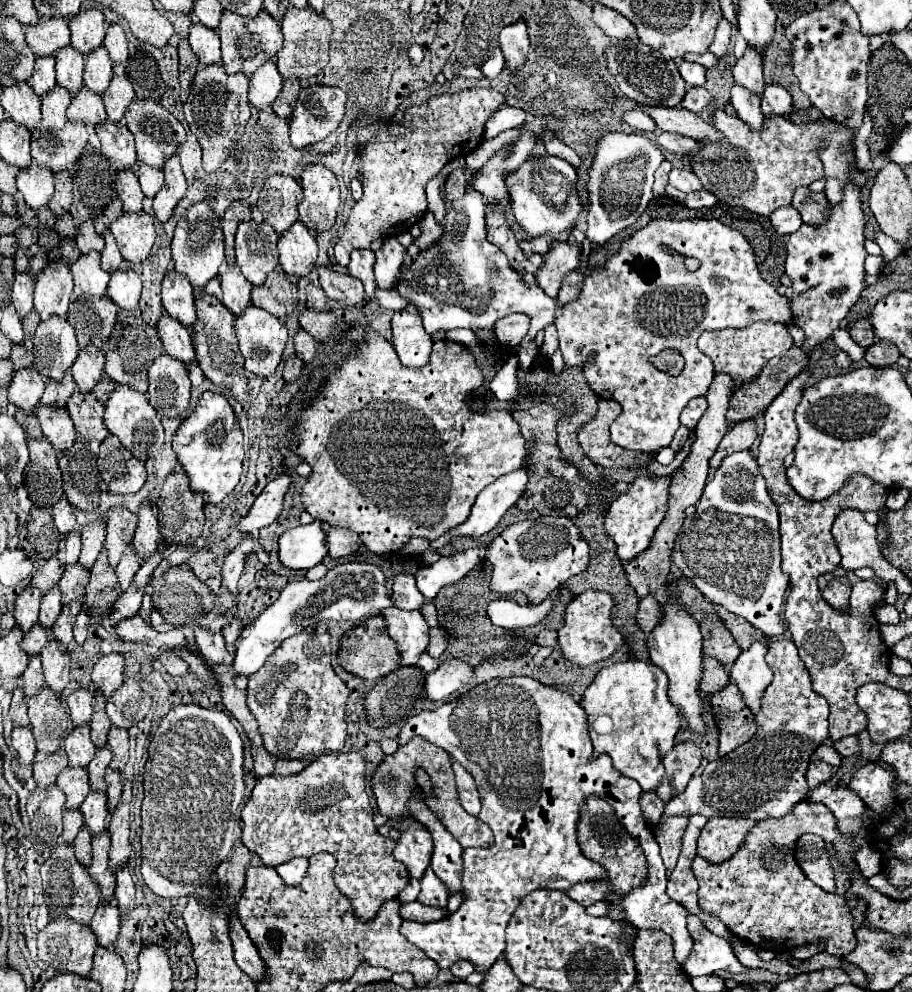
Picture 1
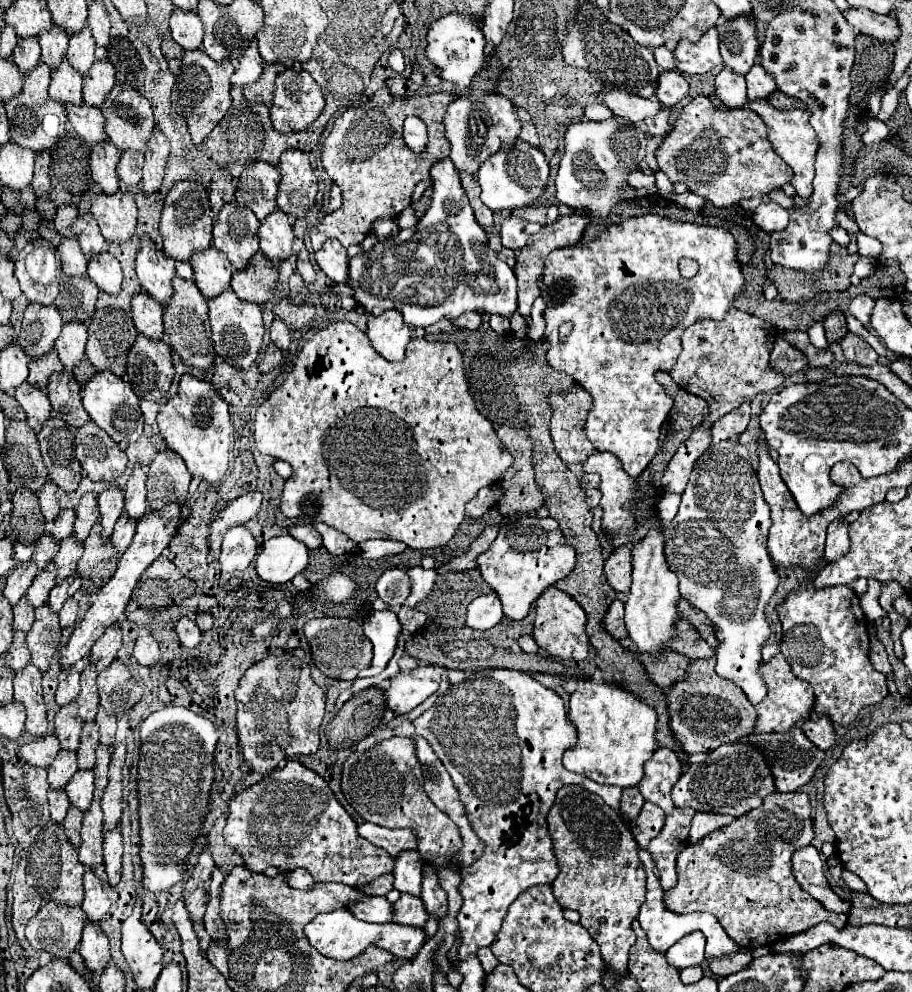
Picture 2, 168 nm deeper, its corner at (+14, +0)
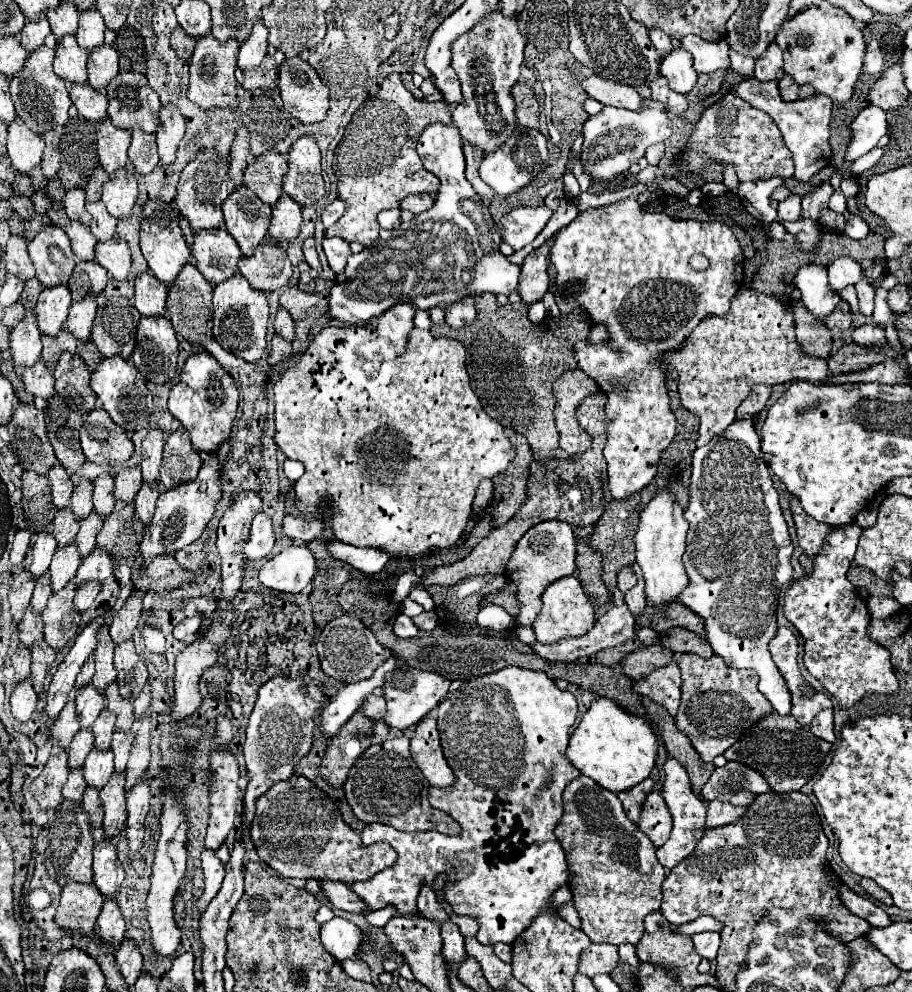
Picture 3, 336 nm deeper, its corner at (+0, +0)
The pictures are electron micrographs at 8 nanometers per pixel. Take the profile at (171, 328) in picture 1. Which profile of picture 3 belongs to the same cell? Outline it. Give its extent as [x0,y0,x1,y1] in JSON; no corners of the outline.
[134,270,166,316]

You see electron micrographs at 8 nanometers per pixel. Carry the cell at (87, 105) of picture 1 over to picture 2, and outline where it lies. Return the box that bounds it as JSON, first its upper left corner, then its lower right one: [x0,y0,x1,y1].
[50,62,82,106]

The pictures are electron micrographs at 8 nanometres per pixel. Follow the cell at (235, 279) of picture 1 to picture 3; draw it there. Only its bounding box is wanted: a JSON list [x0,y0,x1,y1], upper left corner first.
[190,228,242,284]

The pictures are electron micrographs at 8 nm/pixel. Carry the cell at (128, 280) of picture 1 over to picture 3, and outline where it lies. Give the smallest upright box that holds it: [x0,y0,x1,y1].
[96,236,132,280]

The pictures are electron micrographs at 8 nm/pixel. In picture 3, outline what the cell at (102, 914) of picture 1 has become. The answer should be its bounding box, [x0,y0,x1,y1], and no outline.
[94,840,124,898]

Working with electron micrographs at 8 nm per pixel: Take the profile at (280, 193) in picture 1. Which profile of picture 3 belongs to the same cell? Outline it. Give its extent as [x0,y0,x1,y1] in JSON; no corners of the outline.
[244,152,288,206]

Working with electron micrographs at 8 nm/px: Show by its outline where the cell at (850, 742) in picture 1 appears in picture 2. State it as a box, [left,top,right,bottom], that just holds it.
[802,716,836,750]

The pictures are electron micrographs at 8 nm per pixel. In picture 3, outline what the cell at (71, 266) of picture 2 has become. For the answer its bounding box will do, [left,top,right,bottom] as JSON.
[66,220,96,260]

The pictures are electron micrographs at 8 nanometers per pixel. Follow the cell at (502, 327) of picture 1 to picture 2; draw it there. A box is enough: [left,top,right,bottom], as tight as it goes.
[452,312,482,330]

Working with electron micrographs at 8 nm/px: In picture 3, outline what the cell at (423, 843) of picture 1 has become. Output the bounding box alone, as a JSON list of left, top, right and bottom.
[418,886,450,924]

